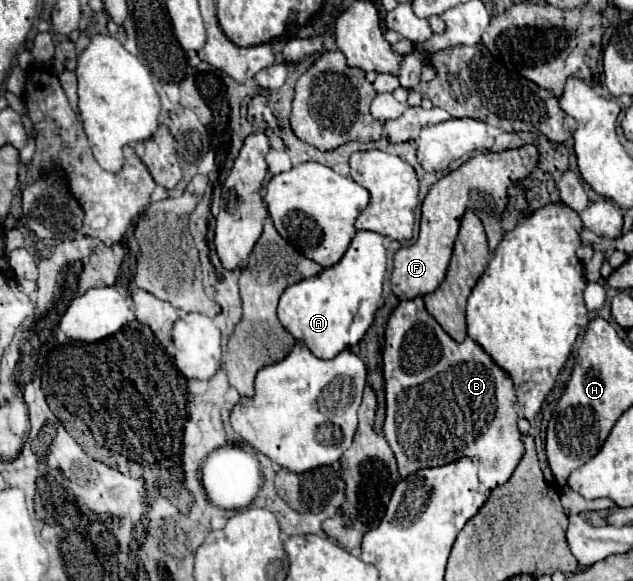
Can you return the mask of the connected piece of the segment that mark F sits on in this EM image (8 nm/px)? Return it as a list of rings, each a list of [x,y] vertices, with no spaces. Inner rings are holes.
[[[524,145],[518,149],[510,151],[500,151],[500,153],[480,153],[462,163],[458,169],[450,171],[444,175],[438,183],[434,183],[428,191],[428,195],[422,201],[422,219],[420,219],[420,235],[414,245],[402,247],[394,255],[394,269],[390,277],[390,287],[392,293],[400,299],[414,299],[418,295],[428,295],[432,293],[446,277],[446,269],[452,257],[454,241],[458,235],[458,225],[466,209],[474,209],[478,217],[484,223],[484,229],[488,233],[488,243],[490,249],[494,251],[496,245],[502,239],[502,227],[498,217],[506,209],[508,197],[506,189],[528,175],[532,167],[538,161],[538,149],[534,145]],[[474,193],[480,195],[480,205],[474,203]],[[490,195],[490,197],[488,197]],[[490,199],[490,203],[488,203]]]

